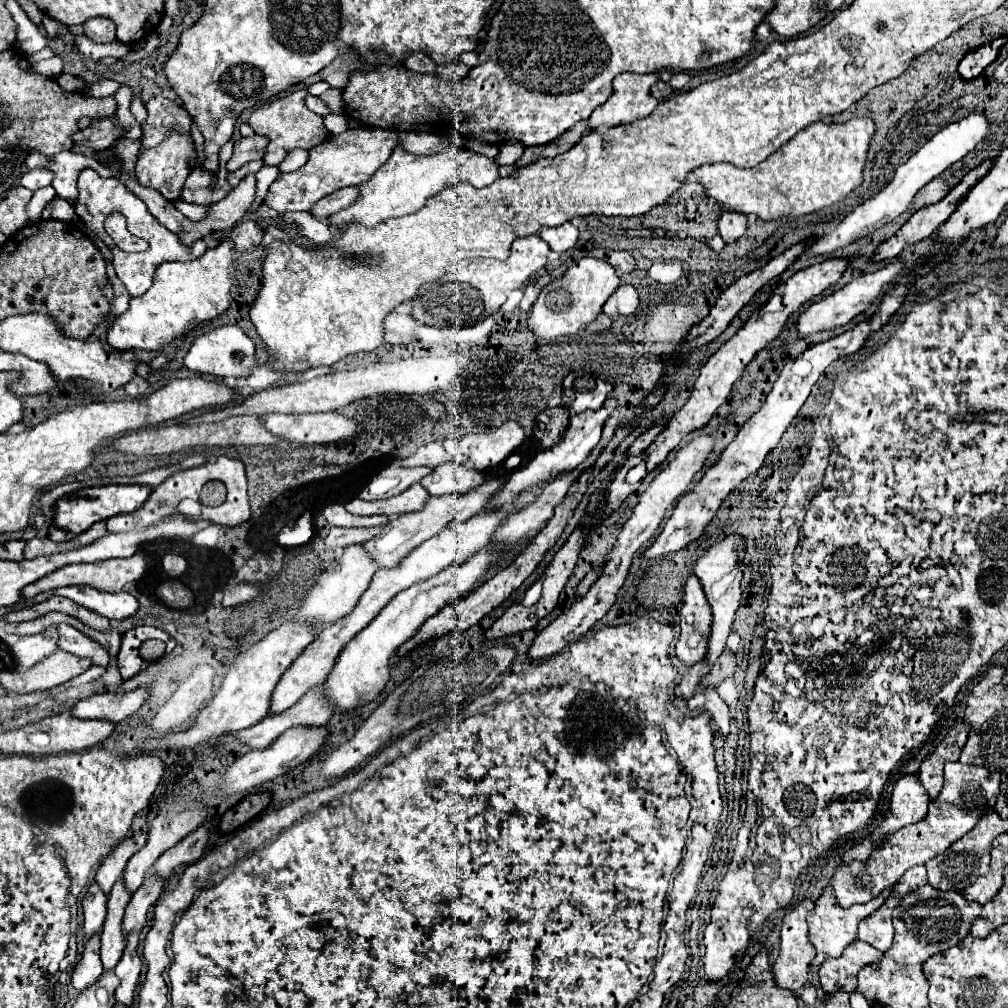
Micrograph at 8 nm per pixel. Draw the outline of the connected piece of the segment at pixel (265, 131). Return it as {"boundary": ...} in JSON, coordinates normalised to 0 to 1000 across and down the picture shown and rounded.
{"boundary":[[[295,89],[295,91],[289,91],[289,93],[285,93],[277,99],[271,99],[267,103],[255,107],[249,113],[249,117],[247,117],[249,127],[255,133],[267,137],[267,145],[265,145],[265,151],[263,151],[263,157],[261,157],[261,161],[265,165],[277,165],[289,149],[293,149],[293,147],[309,149],[311,145],[318,143],[324,137],[324,127],[320,123],[320,117],[311,113],[303,105],[303,95],[305,95],[305,89]]]}

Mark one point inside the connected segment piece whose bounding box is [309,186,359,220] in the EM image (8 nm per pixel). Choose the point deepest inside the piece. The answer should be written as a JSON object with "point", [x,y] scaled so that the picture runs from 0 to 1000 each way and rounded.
{"point":[323,204]}

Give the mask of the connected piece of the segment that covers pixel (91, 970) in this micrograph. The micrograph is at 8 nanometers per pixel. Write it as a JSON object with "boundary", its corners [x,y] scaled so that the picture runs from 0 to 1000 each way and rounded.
{"boundary":[[[96,925],[96,929],[86,931],[82,946],[76,952],[76,956],[72,958],[72,978],[76,982],[82,982],[82,980],[94,976],[102,964],[100,952],[98,952],[98,929],[100,927]]]}

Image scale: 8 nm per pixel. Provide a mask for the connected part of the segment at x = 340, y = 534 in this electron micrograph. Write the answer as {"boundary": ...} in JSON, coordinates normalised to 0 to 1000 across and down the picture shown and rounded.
{"boundary":[[[328,524],[322,540],[326,544],[342,544],[346,540],[364,538],[374,532],[374,528],[378,528],[378,524]]]}

